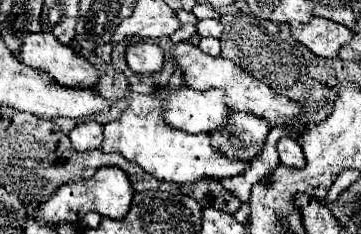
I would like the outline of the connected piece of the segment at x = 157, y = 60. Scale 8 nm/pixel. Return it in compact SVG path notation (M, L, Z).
M133 42L125 50L129 68L137 74L153 74L163 68L163 50L153 42Z

